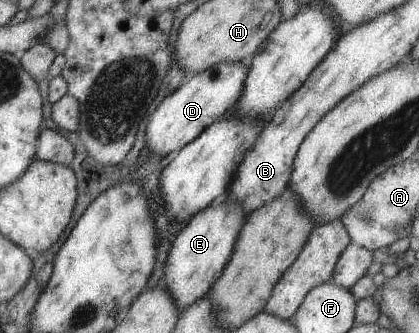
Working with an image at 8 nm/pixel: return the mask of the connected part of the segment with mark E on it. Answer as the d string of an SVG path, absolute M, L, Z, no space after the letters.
M223 197L197 211L173 239L171 250L163 265L161 280L165 283L169 295L175 299L179 311L191 305L193 301L205 297L213 283L221 276L233 253L239 229L243 227L246 215L239 203Z

